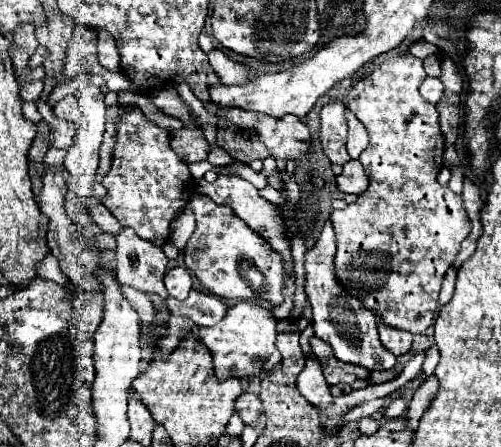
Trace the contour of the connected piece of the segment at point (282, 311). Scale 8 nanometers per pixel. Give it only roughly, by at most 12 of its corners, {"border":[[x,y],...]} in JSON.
{"border":[[295,276],[287,280],[285,302],[272,309],[277,320],[285,320],[293,308]]}

